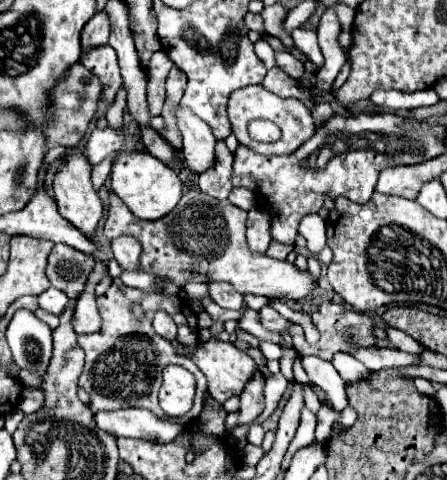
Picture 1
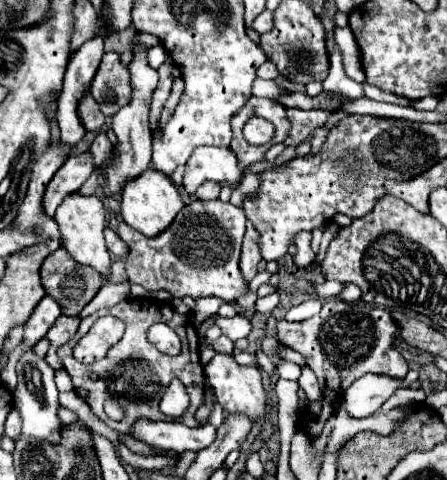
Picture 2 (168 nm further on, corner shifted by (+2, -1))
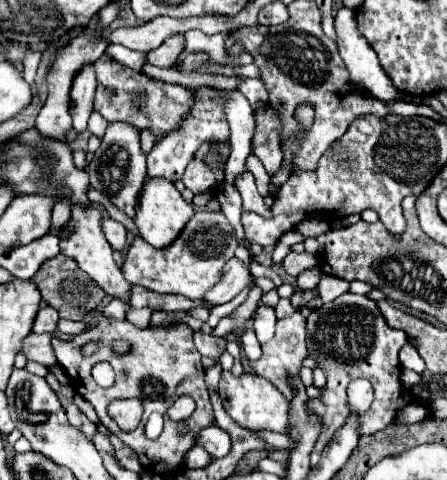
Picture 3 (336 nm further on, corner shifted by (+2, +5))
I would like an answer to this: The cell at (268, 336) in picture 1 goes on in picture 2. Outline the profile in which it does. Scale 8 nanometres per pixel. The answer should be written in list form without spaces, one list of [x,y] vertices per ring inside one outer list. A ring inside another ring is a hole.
[[[302,367],[302,375],[300,375],[300,379],[298,379],[298,385],[300,385],[300,389],[304,389],[304,393],[306,393],[306,397],[308,397],[310,401],[318,401],[318,399],[322,397],[320,383],[318,383],[316,375],[314,375],[308,367]]]

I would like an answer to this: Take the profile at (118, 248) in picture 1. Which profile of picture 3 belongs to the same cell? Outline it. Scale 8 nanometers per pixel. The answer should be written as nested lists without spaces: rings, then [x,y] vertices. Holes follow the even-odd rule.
[[[106,217],[106,219],[102,219],[102,231],[104,231],[108,243],[112,245],[112,249],[124,249],[128,231],[126,231],[126,227],[122,223]]]

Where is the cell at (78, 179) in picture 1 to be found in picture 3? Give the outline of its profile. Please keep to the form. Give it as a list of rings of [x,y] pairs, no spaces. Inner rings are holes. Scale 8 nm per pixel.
[[[74,207],[72,211],[72,217],[68,221],[68,225],[74,229],[70,233],[70,237],[64,237],[60,241],[60,253],[66,255],[66,257],[72,257],[76,259],[78,267],[90,275],[92,281],[96,281],[96,285],[100,289],[106,291],[106,295],[114,297],[114,299],[120,299],[124,303],[128,303],[130,307],[130,291],[132,291],[132,285],[124,279],[124,273],[122,269],[114,263],[114,257],[112,257],[112,247],[110,243],[106,241],[104,233],[102,233],[102,227],[100,227],[100,221],[102,221],[102,215],[96,207],[90,207],[90,209],[84,209],[84,207]]]

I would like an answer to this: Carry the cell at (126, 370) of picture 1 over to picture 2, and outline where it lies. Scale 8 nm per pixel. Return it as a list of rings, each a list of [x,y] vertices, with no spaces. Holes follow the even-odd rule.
[[[128,297],[124,301],[120,301],[118,305],[110,307],[110,309],[100,309],[96,313],[92,313],[90,317],[82,319],[80,323],[80,329],[78,333],[58,349],[58,357],[62,359],[64,363],[64,369],[70,373],[72,381],[74,381],[74,387],[76,387],[76,393],[90,405],[90,409],[94,411],[94,415],[104,421],[108,427],[120,431],[120,433],[130,433],[130,427],[132,423],[138,419],[138,417],[148,417],[148,419],[166,419],[164,413],[158,409],[158,403],[164,395],[164,389],[168,387],[170,379],[178,377],[188,393],[190,393],[190,407],[188,411],[178,419],[182,421],[184,425],[188,427],[196,427],[200,425],[196,419],[194,419],[194,413],[202,401],[202,393],[204,393],[204,379],[202,379],[202,365],[200,365],[200,335],[194,333],[194,329],[188,325],[188,317],[178,313],[170,303],[160,303],[160,301],[152,301],[152,299],[134,299],[134,297]],[[104,315],[116,315],[118,319],[122,319],[126,323],[126,331],[124,331],[124,337],[110,347],[110,351],[106,353],[104,359],[96,361],[96,363],[90,363],[90,365],[84,365],[80,361],[74,359],[72,355],[72,349],[74,345],[88,333],[88,329]],[[152,323],[166,323],[170,325],[178,337],[182,339],[182,351],[176,355],[176,357],[170,357],[170,355],[164,355],[160,353],[146,337],[148,329]],[[96,373],[98,379],[92,379],[90,375]],[[104,401],[116,401],[122,409],[124,409],[124,417],[122,421],[114,421],[106,415],[104,411]]]

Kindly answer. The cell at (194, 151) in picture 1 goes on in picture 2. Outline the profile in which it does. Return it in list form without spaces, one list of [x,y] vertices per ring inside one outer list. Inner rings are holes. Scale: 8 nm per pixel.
[[[196,147],[194,155],[190,155],[184,173],[184,189],[194,195],[196,187],[204,181],[228,181],[230,185],[238,183],[242,171],[238,167],[236,155],[230,149],[218,147]]]

